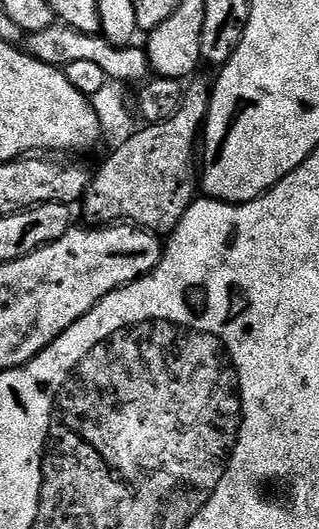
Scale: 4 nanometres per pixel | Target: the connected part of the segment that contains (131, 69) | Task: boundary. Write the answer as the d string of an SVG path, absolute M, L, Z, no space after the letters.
M60 23L47 27L47 31L28 34L27 41L29 41L29 46L27 46L29 56L48 65L64 67L71 63L94 61L98 67L103 67L103 71L111 80L144 83L151 77L148 52L144 48L136 49L137 45L133 43L126 47L113 46L102 35L84 33L75 27Z

